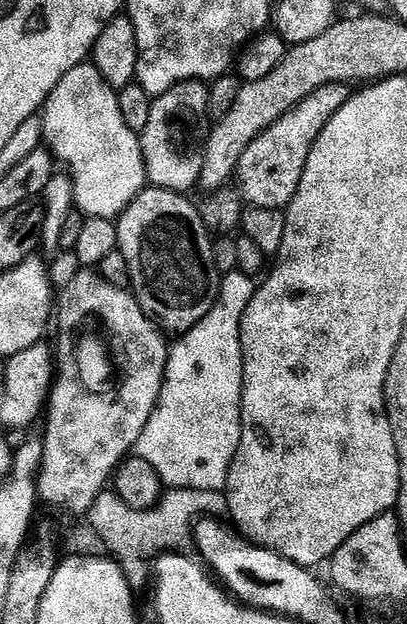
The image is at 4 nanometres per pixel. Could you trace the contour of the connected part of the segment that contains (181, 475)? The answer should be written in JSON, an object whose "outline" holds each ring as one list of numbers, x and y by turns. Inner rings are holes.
{"outline":[[242,272,234,273,228,273,224,277,211,311,187,330,176,346,174,343,170,347,163,390,139,436,138,457,154,468,167,488,186,488,196,492,211,492,216,489,211,483,213,376,229,376,225,374,225,364,221,362,245,362,245,347,241,337,243,317,257,289,254,277]]}

